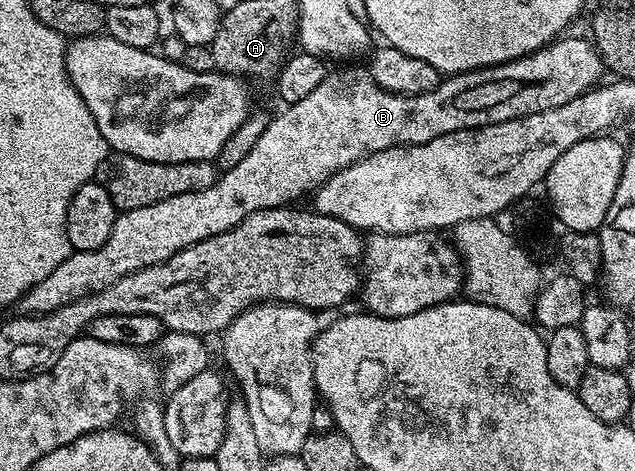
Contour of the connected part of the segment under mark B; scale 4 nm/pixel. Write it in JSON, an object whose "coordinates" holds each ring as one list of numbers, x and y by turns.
{"coordinates":[[560,36,551,44,519,57,516,61,486,65,484,69,444,76,439,85,433,87,433,91,417,95,385,91,366,68,332,68,326,79,306,99,280,108,280,113,272,116,265,133,257,139,249,155,232,170,220,172,213,187,205,187,205,191,173,195,173,199,161,199,161,203,149,203,149,207,122,210,115,218,109,239,105,239,101,247,89,251,72,251,65,263,61,263,61,267,53,271,53,275,41,279,41,283,37,283,17,302,18,312,23,315,52,313,69,303,105,291,105,287,117,283,117,279,125,279,125,275,136,273,145,267,153,267,193,243,201,243,213,235,221,235,221,231,237,227,241,219,257,211,281,209,298,202,295,200,302,193,310,194,326,183,333,174,340,173,355,161,377,151,385,151,394,145,429,143,429,139,437,139,437,135,449,135,462,129,480,129,525,115,537,115,537,111,549,111,553,107,561,107,561,103,569,103,569,99,577,99,577,95,600,84,599,76,605,73,605,66,594,44,586,36,567,36]]}

